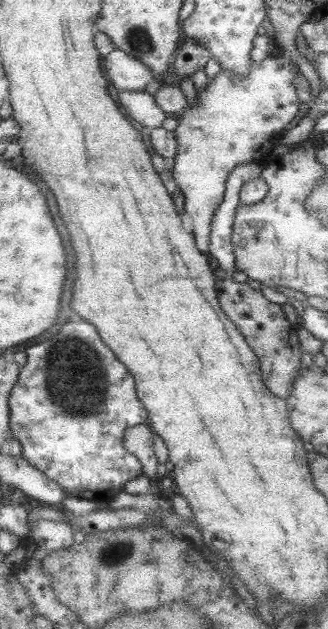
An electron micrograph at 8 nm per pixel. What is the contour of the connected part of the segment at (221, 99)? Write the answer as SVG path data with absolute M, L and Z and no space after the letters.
M281 48L280 54L269 53L265 58L261 58L261 61L253 61L253 67L245 77L222 69L211 79L207 89L199 93L197 105L187 107L178 117L179 127L175 129L175 135L179 147L172 170L177 185L185 193L185 212L193 220L196 242L205 254L211 252L213 220L217 210L225 201L230 175L241 164L262 164L274 159L273 150L281 140L285 126L298 116L300 99L297 92L297 73L295 73L295 66L298 63L293 58L285 56L284 51Z

